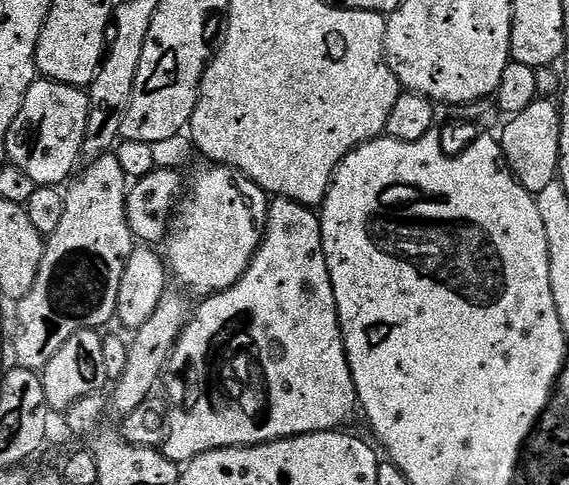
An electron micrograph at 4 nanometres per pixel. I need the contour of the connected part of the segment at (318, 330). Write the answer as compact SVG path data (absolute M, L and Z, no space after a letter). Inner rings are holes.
M275 198L270 201L267 210L267 231L262 244L251 259L245 274L223 292L214 293L202 301L199 309L190 313L183 325L183 332L175 341L175 349L165 369L167 393L165 399L169 405L167 426L169 429L169 455L176 464L186 465L188 460L211 452L215 448L245 448L249 444L268 444L271 440L284 440L290 436L304 436L314 432L334 432L342 429L343 424L354 412L357 412L359 396L355 392L353 374L349 370L347 351L343 345L343 331L337 314L337 298L333 294L333 282L329 278L329 266L323 249L321 220L312 209L292 200Z

